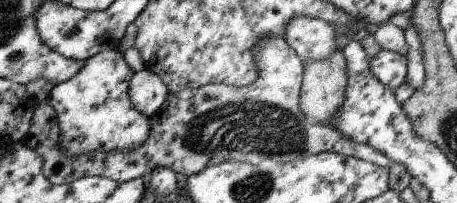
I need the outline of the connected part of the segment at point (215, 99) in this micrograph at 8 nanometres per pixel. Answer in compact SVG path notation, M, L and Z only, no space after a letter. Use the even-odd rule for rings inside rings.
M268 35L254 48L254 56L259 74L251 85L235 87L210 83L200 88L171 93L166 106L153 114L151 134L146 142L132 149L129 154L97 151L68 156L62 146L58 146L60 126L47 100L36 107L32 126L23 143L44 160L44 177L54 185L65 185L91 175L123 183L143 177L156 167L179 170L186 176L198 175L206 167L226 161L260 165L271 157L272 160L294 162L332 150L383 167L390 167L394 163L379 150L354 142L334 127L307 120L299 105L304 61L286 38Z

